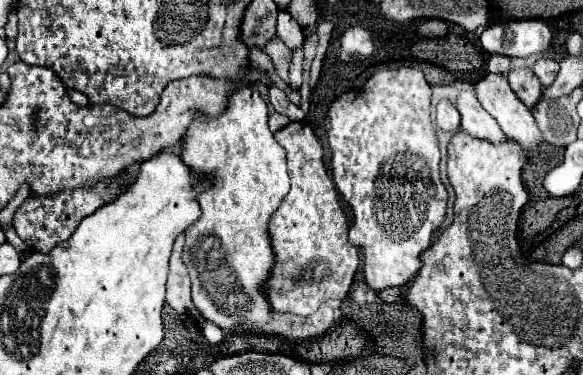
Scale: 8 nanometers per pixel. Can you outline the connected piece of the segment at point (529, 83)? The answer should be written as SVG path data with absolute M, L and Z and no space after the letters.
M514 68L508 72L508 82L512 86L512 90L516 92L516 96L528 106L532 108L540 94L542 94L542 84L536 78L536 74L530 68Z

